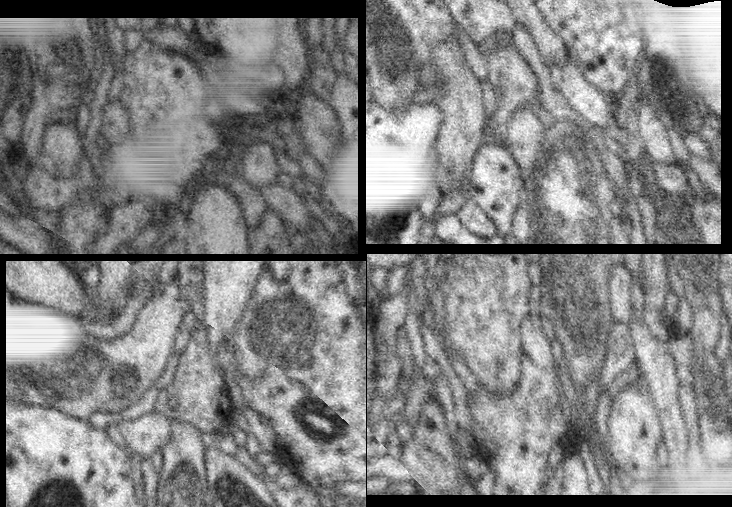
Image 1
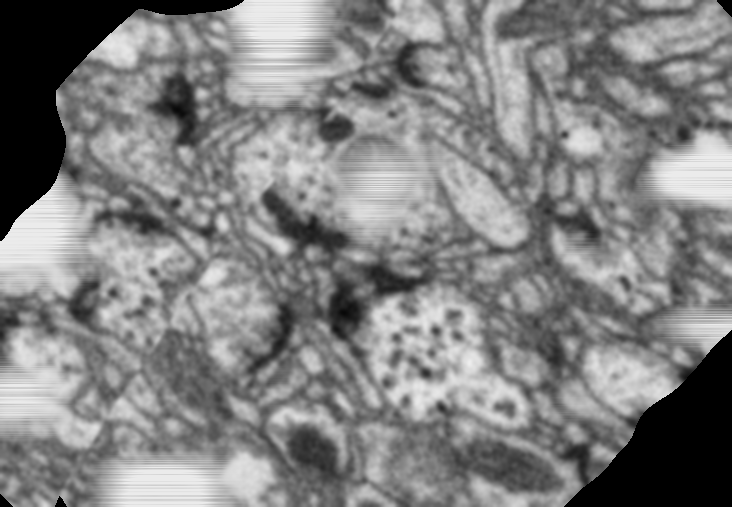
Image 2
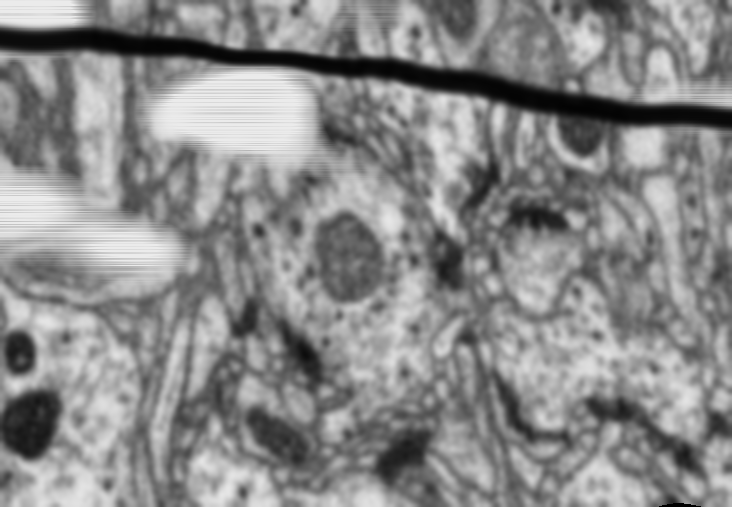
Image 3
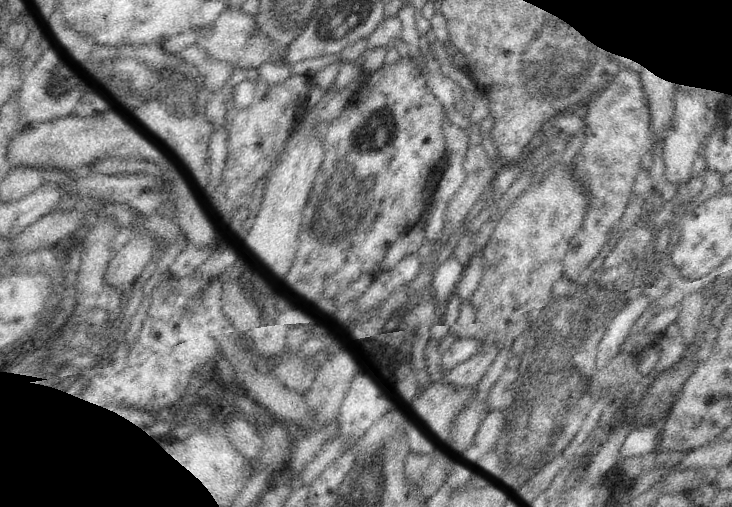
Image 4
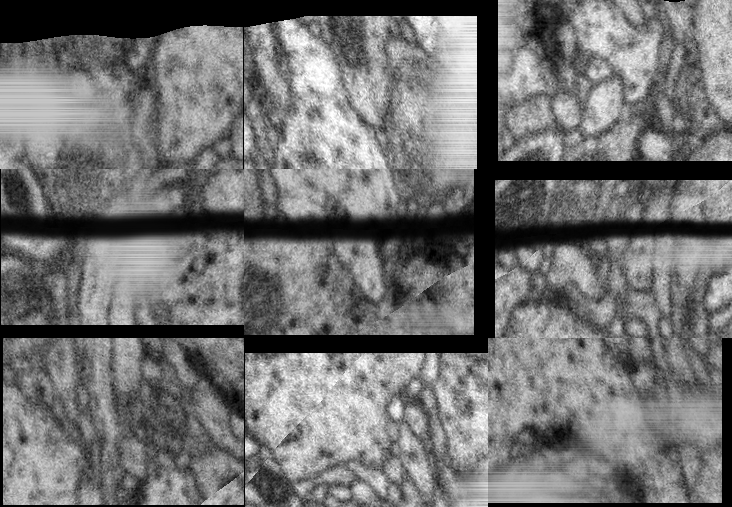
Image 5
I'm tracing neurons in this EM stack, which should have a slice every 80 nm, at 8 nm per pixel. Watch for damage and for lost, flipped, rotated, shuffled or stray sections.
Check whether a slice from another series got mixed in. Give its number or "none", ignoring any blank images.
none

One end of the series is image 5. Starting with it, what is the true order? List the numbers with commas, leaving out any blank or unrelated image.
5, 3, 2, 1, 4

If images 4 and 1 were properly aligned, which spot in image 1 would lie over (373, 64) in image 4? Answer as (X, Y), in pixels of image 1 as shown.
(285, 472)

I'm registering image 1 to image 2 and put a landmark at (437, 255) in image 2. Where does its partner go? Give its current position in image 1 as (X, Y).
(297, 238)

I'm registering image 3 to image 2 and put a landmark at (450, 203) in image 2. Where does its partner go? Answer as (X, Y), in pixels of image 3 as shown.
(311, 164)

